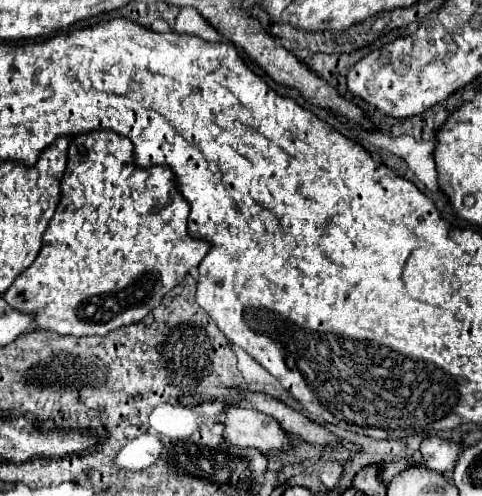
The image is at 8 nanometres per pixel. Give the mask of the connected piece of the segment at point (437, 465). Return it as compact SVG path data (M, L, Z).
M426 437L420 445L420 453L424 457L424 465L432 471L446 473L452 471L456 455L460 453L460 445L450 439L440 439L440 437Z

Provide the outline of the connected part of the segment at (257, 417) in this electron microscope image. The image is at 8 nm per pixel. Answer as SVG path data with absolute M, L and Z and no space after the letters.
M230 405L224 411L222 425L226 427L222 437L234 447L256 447L264 453L290 449L290 439L280 425L252 407Z

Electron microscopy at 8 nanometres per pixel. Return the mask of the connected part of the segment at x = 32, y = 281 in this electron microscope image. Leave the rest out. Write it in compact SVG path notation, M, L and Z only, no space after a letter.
M94 131L92 135L76 135L74 141L70 143L68 149L68 165L64 171L64 177L60 181L60 203L56 207L56 213L44 233L42 239L42 249L38 253L38 257L34 259L34 263L16 277L16 281L10 285L10 289L2 295L2 299L16 311L20 313L32 313L34 317L34 327L42 329L42 331L52 331L58 335L76 335L76 337L84 337L84 335L108 335L110 331L118 329L118 327L126 327L132 323L138 323L140 319L144 319L152 309L156 309L162 303L162 297L176 287L192 267L198 267L200 261L204 259L204 255L208 253L210 245L202 239L194 239L186 233L186 225L188 225L188 215L190 215L190 205L186 199L182 199L182 195L178 193L176 185L174 185L174 175L166 165L156 165L150 169L140 169L134 167L132 163L132 141L124 139L120 135L112 135L112 131Z

